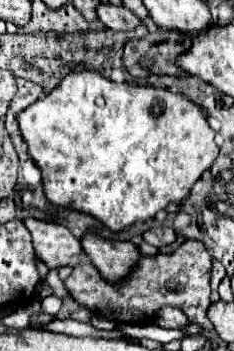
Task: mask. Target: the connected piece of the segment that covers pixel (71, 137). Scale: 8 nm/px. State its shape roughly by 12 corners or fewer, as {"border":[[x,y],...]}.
{"border":[[66,75],[16,115],[50,203],[110,231],[218,157],[180,93]]}

